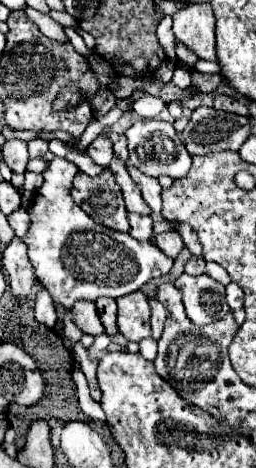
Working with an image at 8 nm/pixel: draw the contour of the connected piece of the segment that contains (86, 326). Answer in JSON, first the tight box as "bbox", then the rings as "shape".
{"bbox":[71,301,103,335],"shape":[[[79,301],[79,303],[75,303],[75,307],[71,307],[71,313],[73,313],[75,325],[83,333],[89,333],[89,335],[101,335],[103,333],[103,325],[99,321],[95,303],[91,303],[91,301]]]}

